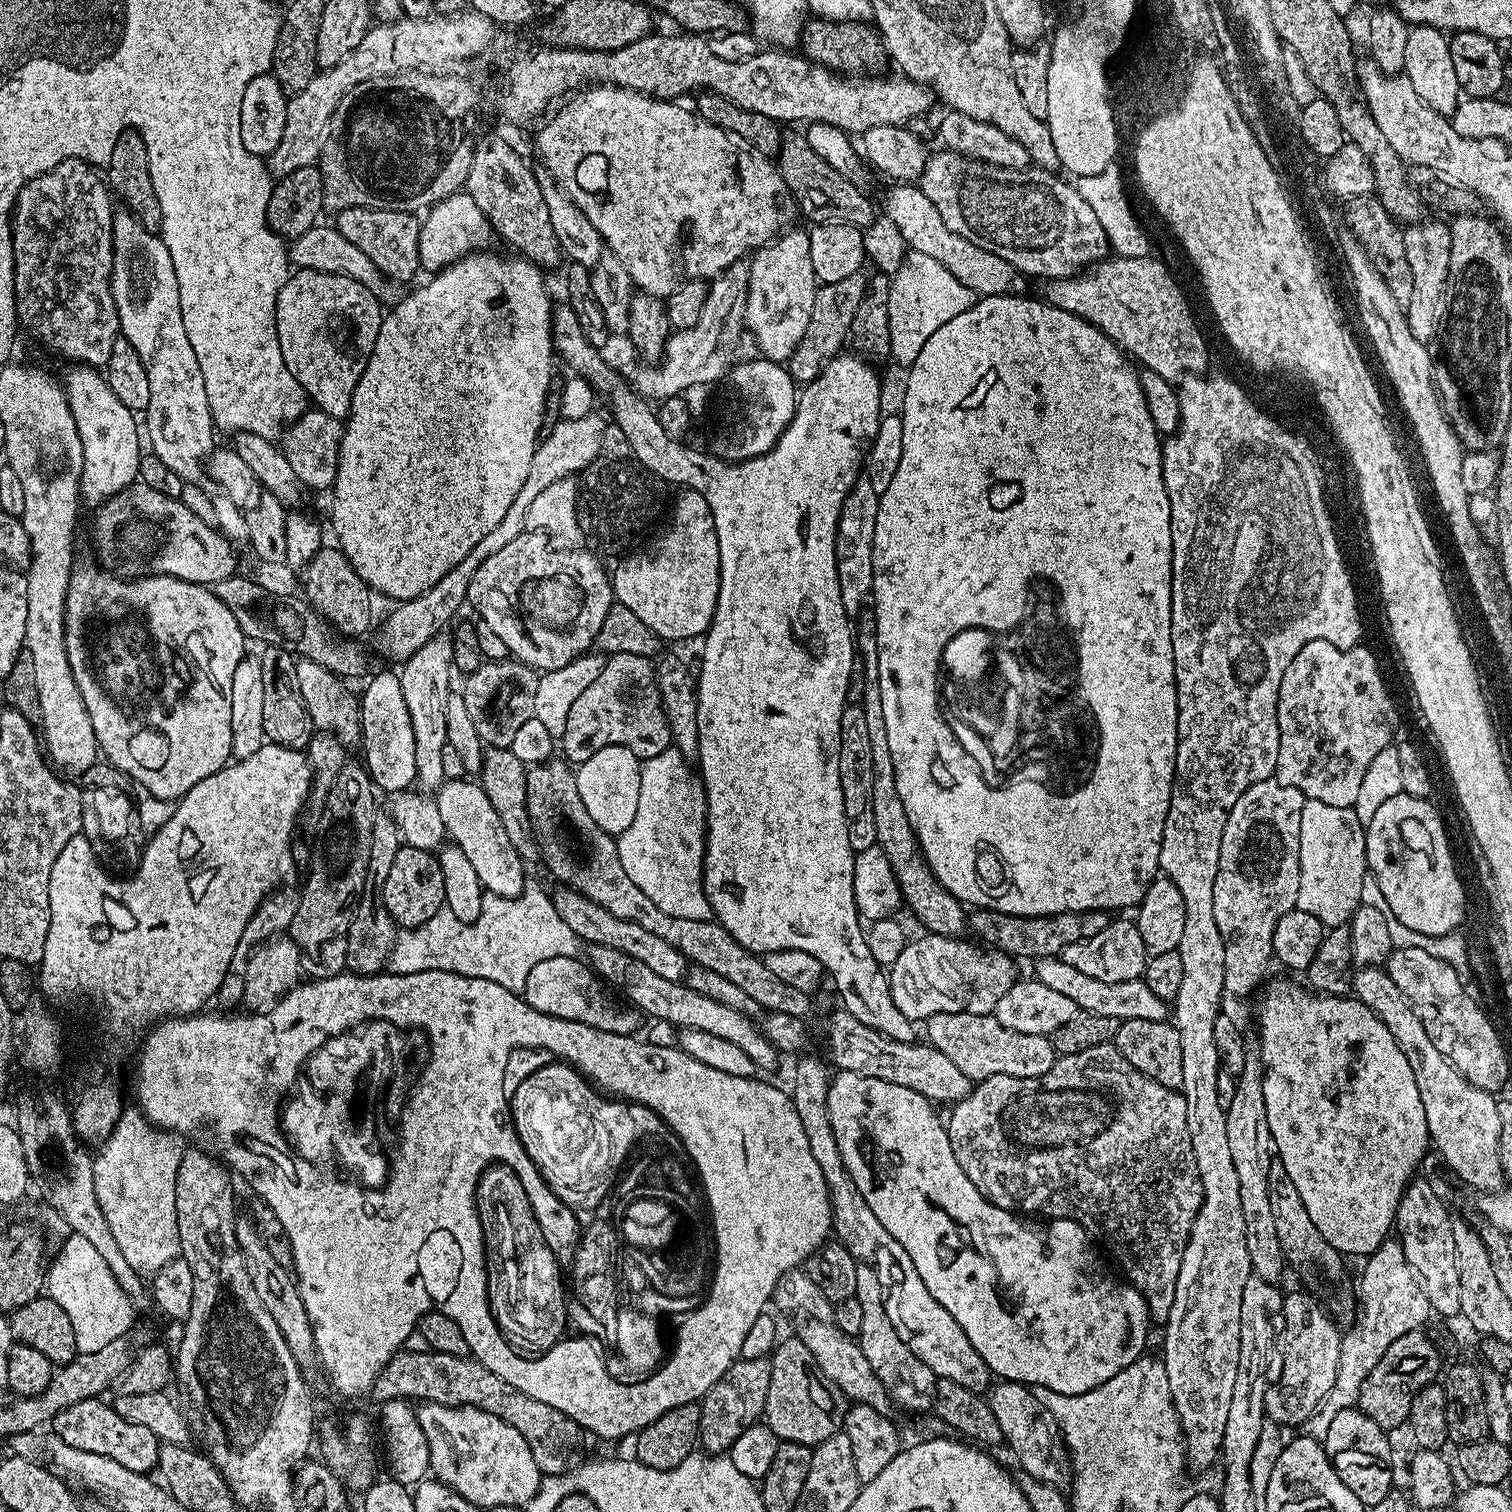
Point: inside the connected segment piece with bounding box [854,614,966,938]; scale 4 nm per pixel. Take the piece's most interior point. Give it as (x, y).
(937, 910)

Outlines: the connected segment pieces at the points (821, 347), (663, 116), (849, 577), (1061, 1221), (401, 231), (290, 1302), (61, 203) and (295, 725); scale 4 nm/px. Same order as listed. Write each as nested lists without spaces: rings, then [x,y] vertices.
[[[863,271],[850,274],[850,278],[842,278],[842,282],[820,284],[816,289],[814,310],[810,313],[810,322],[806,326],[806,334],[802,334],[802,342],[790,354],[786,361],[788,373],[797,385],[809,384],[814,377],[828,365],[830,360],[841,355],[840,348],[849,339],[852,331],[854,310],[858,310],[858,302],[862,302],[866,287],[866,276]]]
[[[603,82],[593,83],[577,91],[573,96],[576,96],[573,100],[565,99],[555,109],[556,116],[549,115],[548,124],[540,128],[540,137],[537,138],[536,144],[540,147],[541,158],[544,159],[543,167],[551,172],[553,181],[567,192],[568,197],[578,206],[578,210],[582,210],[582,214],[590,218],[590,226],[598,230],[598,234],[604,239],[607,251],[612,252],[618,258],[618,262],[622,262],[622,266],[626,266],[626,274],[630,274],[633,285],[641,293],[666,298],[676,287],[678,283],[676,247],[680,244],[680,231],[683,230],[684,224],[692,223],[692,245],[689,246],[688,252],[696,263],[695,275],[700,278],[715,278],[721,272],[725,272],[735,260],[747,257],[755,253],[756,249],[764,247],[773,237],[785,231],[795,221],[792,219],[797,219],[796,199],[790,194],[779,167],[769,157],[763,156],[749,144],[736,144],[734,134],[706,122],[701,116],[696,115],[695,111],[688,109],[687,112],[686,109],[679,108],[679,103],[671,100],[658,100],[655,96],[645,96],[642,92],[635,92],[629,88],[617,88],[614,84]]]
[[[866,478],[856,481],[856,485],[849,492],[846,502],[842,502],[842,510],[836,527],[836,573],[838,586],[842,590],[842,606],[849,618],[856,618],[865,611],[864,603],[869,603],[874,582],[874,522],[878,522],[878,506],[880,496],[874,494],[874,486]]]
[[[837,1071],[831,1077],[828,1085],[828,1097],[826,1106],[830,1114],[830,1126],[834,1130],[834,1138],[838,1142],[838,1154],[842,1154],[842,1162],[854,1178],[854,1186],[858,1186],[858,1194],[866,1198],[866,1206],[874,1210],[878,1217],[878,1222],[886,1226],[886,1231],[895,1238],[902,1250],[910,1254],[910,1262],[914,1262],[914,1270],[922,1277],[922,1282],[930,1294],[962,1326],[966,1338],[970,1338],[970,1346],[982,1354],[982,1362],[986,1362],[989,1373],[993,1377],[999,1378],[1004,1382],[1023,1384],[1031,1386],[1046,1386],[1046,1390],[1054,1390],[1058,1394],[1067,1396],[1077,1396],[1086,1394],[1090,1390],[1100,1388],[1114,1374],[1122,1374],[1126,1366],[1130,1366],[1135,1360],[1141,1359],[1145,1355],[1144,1347],[1148,1344],[1148,1324],[1150,1317],[1148,1314],[1148,1303],[1137,1288],[1132,1287],[1131,1283],[1125,1282],[1119,1275],[1111,1276],[1104,1269],[1104,1264],[1100,1261],[1100,1256],[1096,1253],[1097,1245],[1093,1237],[1077,1220],[1071,1218],[1056,1218],[1045,1228],[1031,1228],[1028,1224],[1023,1224],[1019,1215],[1011,1212],[996,1209],[993,1204],[989,1204],[985,1196],[972,1187],[970,1178],[966,1178],[966,1170],[958,1166],[958,1158],[954,1158],[954,1150],[950,1146],[950,1138],[945,1121],[939,1118],[932,1110],[933,1101],[927,1100],[922,1094],[910,1090],[906,1086],[898,1086],[894,1082],[882,1082],[882,1078],[870,1078],[862,1074],[853,1072]]]
[[[343,208],[335,213],[334,225],[347,241],[354,243],[373,262],[384,276],[392,281],[407,282],[415,272],[421,271],[420,255],[418,254],[418,238],[420,237],[421,221],[413,213],[398,210],[382,210],[381,208]]]
[[[240,1218],[236,1221],[236,1237],[238,1246],[242,1250],[242,1258],[246,1262],[246,1274],[250,1274],[250,1282],[258,1293],[258,1302],[266,1306],[270,1318],[278,1322],[278,1330],[282,1330],[282,1338],[286,1338],[286,1346],[290,1346],[290,1354],[294,1354],[297,1364],[301,1369],[317,1363],[316,1343],[312,1320],[306,1314],[306,1306],[300,1297],[299,1287],[294,1283],[291,1271],[279,1265],[268,1249],[268,1240],[247,1219]]]
[[[63,160],[58,166],[51,168],[46,174],[34,178],[20,191],[16,199],[16,206],[10,216],[10,247],[14,254],[14,290],[16,291],[16,319],[19,327],[28,332],[33,332],[42,343],[56,352],[72,359],[76,366],[87,366],[97,370],[103,369],[110,358],[110,349],[120,336],[120,323],[118,310],[114,306],[112,297],[112,213],[114,200],[110,189],[102,179],[95,167],[81,160]]]
[[[268,646],[263,651],[259,657],[262,662],[262,730],[265,737],[278,746],[307,749],[314,735],[314,725],[306,710],[306,702],[302,702],[297,657],[283,646]]]

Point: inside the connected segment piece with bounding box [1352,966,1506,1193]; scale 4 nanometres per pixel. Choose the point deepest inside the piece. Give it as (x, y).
(1462, 1119)

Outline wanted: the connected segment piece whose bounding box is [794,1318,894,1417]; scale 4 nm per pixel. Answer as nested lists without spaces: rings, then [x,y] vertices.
[[[818,1318],[802,1321],[794,1334],[810,1350],[817,1371],[820,1371],[824,1377],[830,1378],[851,1403],[869,1405],[883,1416],[889,1417],[892,1414],[894,1402],[881,1379],[874,1373],[857,1341],[853,1339],[851,1341],[840,1329]]]

